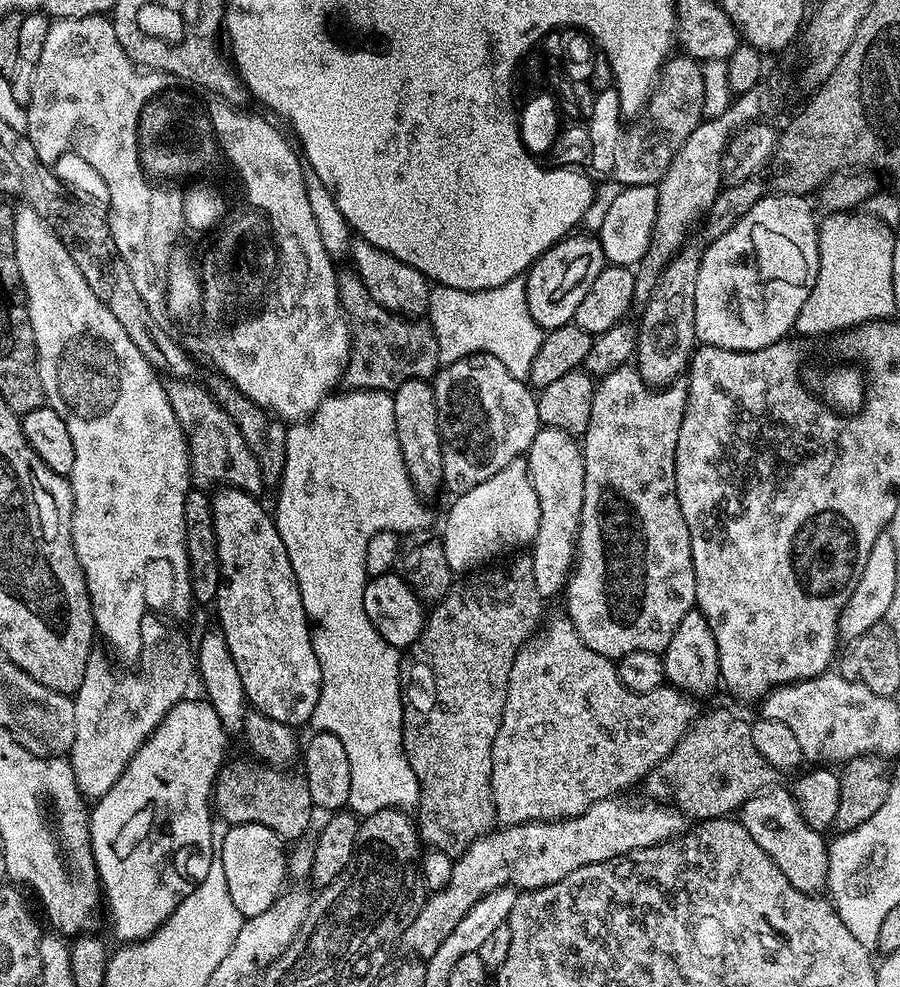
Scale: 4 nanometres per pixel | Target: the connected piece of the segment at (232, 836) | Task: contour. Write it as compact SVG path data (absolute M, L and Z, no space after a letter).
M234 824L227 829L224 841L218 844L218 863L226 874L226 887L230 889L230 898L234 906L238 906L245 918L262 914L262 910L270 910L270 906L285 891L286 877L286 847L285 841L270 826L261 824Z

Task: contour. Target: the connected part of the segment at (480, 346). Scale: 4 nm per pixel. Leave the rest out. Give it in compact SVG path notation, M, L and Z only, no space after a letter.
M520 278L477 292L433 287L428 294L426 320L436 335L441 365L453 364L473 352L485 352L498 358L514 378L523 381L527 381L534 354L538 354L538 346L544 341L545 329L530 318L526 286Z

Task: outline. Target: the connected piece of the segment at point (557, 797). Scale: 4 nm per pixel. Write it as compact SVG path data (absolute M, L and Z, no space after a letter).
M567 615L548 617L525 640L518 654L515 655L508 679L506 706L503 707L502 722L499 723L498 734L491 746L491 790L495 804L497 821L503 826L525 824L531 820L555 820L562 817L570 818L584 813L590 806L600 800L619 795L624 788L632 785L646 772L652 771L676 748L684 733L692 727L697 715L697 701L687 692L671 686L661 686L652 692L634 692L626 687L620 678L617 665L607 656L590 650L578 636L574 624Z

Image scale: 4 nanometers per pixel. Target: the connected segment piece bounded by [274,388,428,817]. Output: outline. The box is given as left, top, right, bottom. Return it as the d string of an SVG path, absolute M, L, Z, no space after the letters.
M358 388L355 390L344 390L341 391L341 396L336 396L337 394L330 394L317 408L312 411L312 415L308 417L307 420L303 422L296 422L291 425L292 429L287 429L286 435L284 437L284 466L282 471L279 473L280 476L280 493L276 496L276 508L274 507L274 519L276 522L276 529L278 534L282 538L282 542L286 546L286 554L290 558L290 566L292 567L292 573L296 576L296 584L300 588L300 593L302 594L302 606L304 607L304 612L308 616L310 624L310 631L312 633L312 645L314 646L314 654L318 658L320 663L320 669L322 670L322 686L320 687L320 693L318 694L318 704L314 706L314 714L312 715L311 723L315 725L317 729L321 732L333 732L337 738L342 742L342 746L346 746L346 758L350 758L350 798L348 799L348 808L351 811L359 814L361 817L369 816L374 814L378 810L383 808L398 808L401 810L408 810L412 807L419 805L420 803L420 787L416 781L416 775L414 770L410 766L408 761L408 755L404 752L404 706L402 703L402 689L400 686L400 661L402 659L401 653L394 646L390 646L386 642L386 638L382 638L382 634L378 634L378 630L370 622L370 618L366 614L364 609L364 586L366 583L366 573L364 571L364 555L366 554L366 546L368 545L368 539L372 537L375 532L395 532L397 534L404 534L407 528L420 528L428 520L428 512L424 509L424 504L422 501L421 493L416 491L416 487L412 485L412 479L408 477L408 471L406 466L402 462L402 450L398 446L398 438L396 437L396 419L394 418L394 402L392 401L391 392L383 392L382 390L370 390L369 388Z

